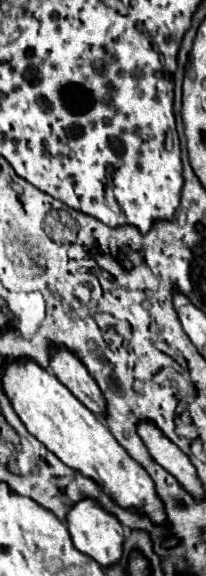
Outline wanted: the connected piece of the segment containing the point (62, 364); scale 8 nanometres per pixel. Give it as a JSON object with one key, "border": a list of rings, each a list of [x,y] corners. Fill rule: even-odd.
{"border":[[[52,348],[50,370],[90,412],[106,418],[106,400],[98,384],[72,352],[66,348]]]}

